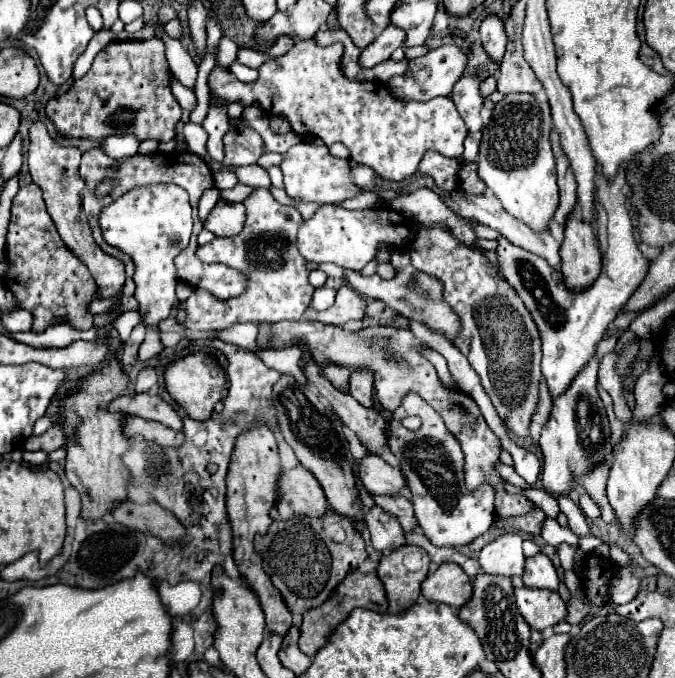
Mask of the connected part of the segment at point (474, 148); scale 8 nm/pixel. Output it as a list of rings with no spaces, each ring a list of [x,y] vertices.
[[[468,135],[464,141],[464,152],[462,155],[462,160],[467,163],[476,161],[479,153],[479,144],[471,139],[472,138],[470,135]]]

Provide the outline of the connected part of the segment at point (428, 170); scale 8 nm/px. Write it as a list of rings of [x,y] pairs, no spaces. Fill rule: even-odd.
[[[428,151],[414,173],[414,177],[428,175],[436,181],[436,189],[440,195],[444,193],[454,193],[458,191],[458,173],[460,173],[460,161],[458,159],[448,159],[436,151]]]

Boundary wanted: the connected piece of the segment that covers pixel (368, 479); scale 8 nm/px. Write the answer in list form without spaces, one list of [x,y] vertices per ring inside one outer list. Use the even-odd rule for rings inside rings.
[[[366,453],[360,459],[358,477],[370,493],[378,493],[378,495],[380,493],[392,495],[402,491],[402,487],[406,487],[402,471],[398,467],[392,467],[390,463],[386,463],[374,453]]]

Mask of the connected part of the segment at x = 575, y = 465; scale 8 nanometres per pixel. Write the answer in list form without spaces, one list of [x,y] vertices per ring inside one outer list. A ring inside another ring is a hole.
[[[616,335],[602,339],[600,345],[596,345],[596,357],[592,357],[592,361],[588,361],[588,365],[576,375],[576,381],[572,381],[572,385],[568,385],[568,389],[556,397],[556,401],[552,401],[550,417],[540,433],[540,449],[544,453],[542,485],[552,495],[568,493],[574,487],[574,475],[588,473],[612,451],[606,409],[596,391],[596,373],[602,357],[614,351],[617,341]]]

